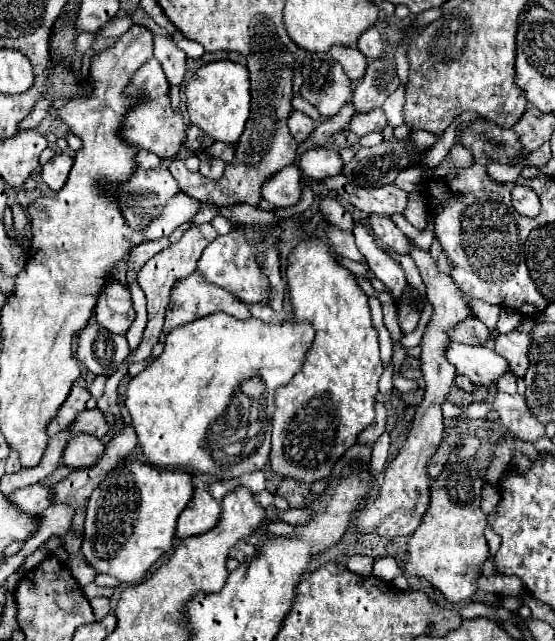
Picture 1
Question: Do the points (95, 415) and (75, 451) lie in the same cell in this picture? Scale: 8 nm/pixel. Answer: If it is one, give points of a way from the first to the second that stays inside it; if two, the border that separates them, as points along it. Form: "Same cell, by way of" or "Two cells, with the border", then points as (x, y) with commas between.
Two cells, with the border (68, 440), (73, 439), (73, 437), (80, 436), (80, 434), (95, 436), (97, 437), (97, 439), (101, 440)

